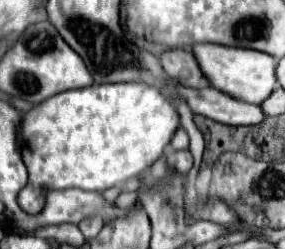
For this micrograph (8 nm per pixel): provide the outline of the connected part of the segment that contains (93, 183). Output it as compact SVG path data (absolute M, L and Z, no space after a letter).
M103 83L63 91L35 105L23 119L23 161L29 171L29 185L19 193L17 201L31 215L37 215L45 207L45 197L39 197L45 187L105 191L141 175L163 155L179 129L179 113L173 103L157 87L147 87L145 83Z

